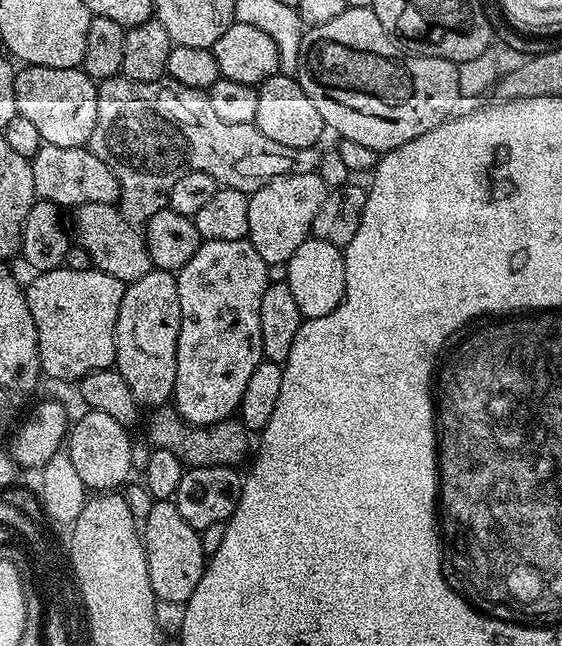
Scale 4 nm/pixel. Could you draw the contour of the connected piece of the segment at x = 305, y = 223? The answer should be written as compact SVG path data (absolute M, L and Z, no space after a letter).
M315 171L310 174L276 176L273 180L263 181L249 195L250 226L246 238L254 246L254 250L262 254L266 263L270 266L287 265L294 250L298 250L298 246L309 239L314 214L318 214L322 202L326 202L329 191L326 182L322 182L319 171Z

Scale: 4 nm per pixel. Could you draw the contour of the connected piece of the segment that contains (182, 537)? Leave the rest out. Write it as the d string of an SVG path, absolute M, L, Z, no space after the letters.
M157 500L142 520L142 539L150 586L157 601L187 604L194 590L198 590L198 582L202 582L206 563L199 531L178 514L178 506L172 500Z

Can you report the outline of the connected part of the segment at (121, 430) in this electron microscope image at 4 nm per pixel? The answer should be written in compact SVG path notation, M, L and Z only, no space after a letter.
M85 411L85 416L80 421L71 425L66 437L66 449L70 460L74 464L75 472L86 487L105 489L114 487L119 489L127 485L128 475L134 472L132 467L132 449L134 441L128 437L129 429L122 422L110 418L110 414Z

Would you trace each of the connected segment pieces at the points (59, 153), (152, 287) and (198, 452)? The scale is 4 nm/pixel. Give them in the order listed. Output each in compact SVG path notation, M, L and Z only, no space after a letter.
M44 144L38 150L38 154L34 154L30 163L37 197L58 204L61 209L75 210L78 206L90 202L116 204L119 201L118 178L114 178L110 166L106 166L106 162L102 162L102 158L95 156L87 147L71 148Z
M153 267L152 271L142 274L142 278L138 278L132 284L125 287L122 294L122 306L118 306L118 322L116 323L116 363L114 365L117 372L122 374L122 378L126 382L126 386L130 386L132 396L136 399L137 405L141 409L156 410L173 399L172 391L176 385L176 375L178 374L178 330L182 326L182 306L178 302L178 282L175 275L167 272L165 268Z
M156 410L151 413L152 421L148 424L147 443L152 448L165 448L173 452L188 468L198 466L240 466L248 452L250 433L239 419L223 420L217 424L193 424L179 414L168 410Z

